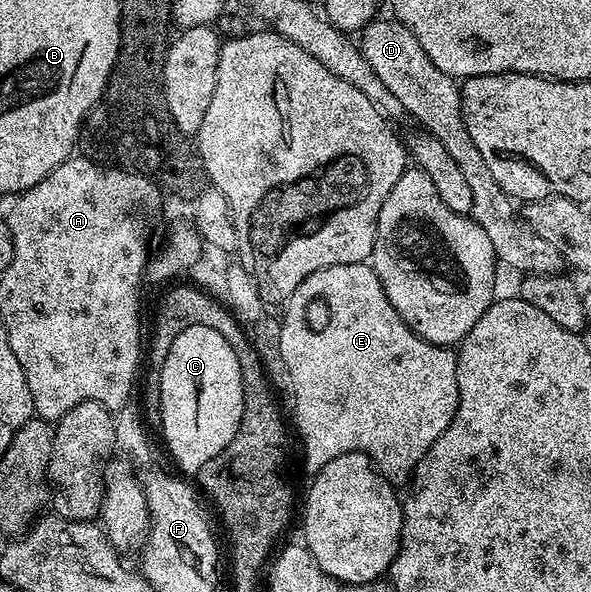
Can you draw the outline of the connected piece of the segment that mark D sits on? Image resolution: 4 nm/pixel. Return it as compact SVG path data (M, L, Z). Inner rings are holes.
M389 16L383 18L370 22L364 30L360 31L360 50L367 63L374 68L376 75L383 80L384 84L387 84L388 91L406 108L408 117L413 122L415 120L423 125L420 127L423 127L428 133L434 134L439 140L439 144L443 144L443 148L447 148L447 152L451 152L451 160L455 160L455 164L463 171L463 177L471 188L471 200L473 201L471 217L479 224L479 228L483 228L483 232L487 232L487 236L491 240L491 248L495 248L498 263L502 267L510 266L513 270L522 270L520 273L525 276L562 273L566 269L567 263L565 257L559 252L559 248L547 244L547 240L543 240L543 236L539 236L535 232L535 228L531 228L531 224L527 224L525 217L519 213L518 207L517 210L513 207L516 206L514 199L510 198L507 192L503 192L503 188L499 188L495 176L491 176L491 168L487 168L487 163L483 161L479 148L475 148L475 140L471 140L471 132L467 132L465 121L461 115L461 92L458 83L451 76L439 72L439 68L435 68L435 64L431 64L431 56L427 56L427 52L423 52L423 48L419 48L419 40L415 40L415 36L411 36L411 32L403 23Z

